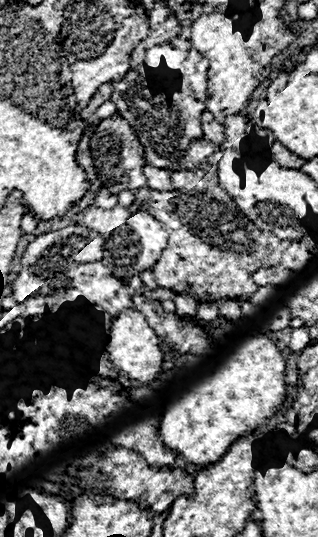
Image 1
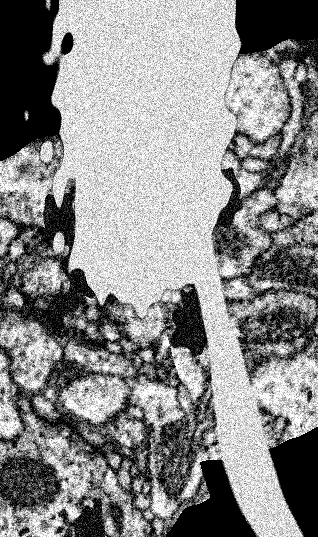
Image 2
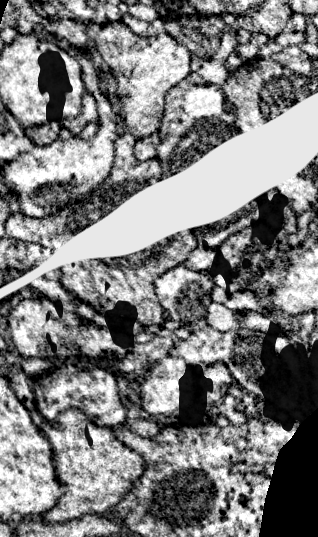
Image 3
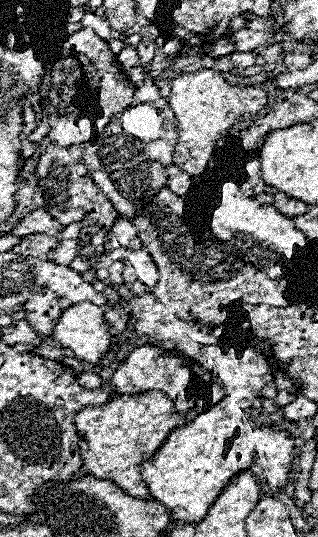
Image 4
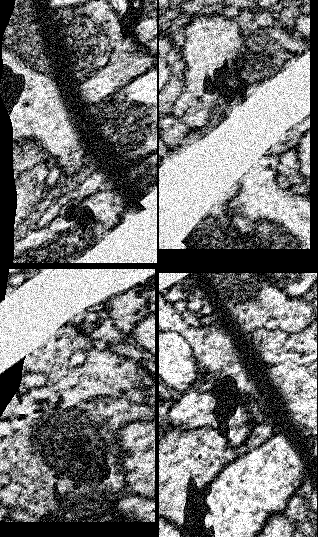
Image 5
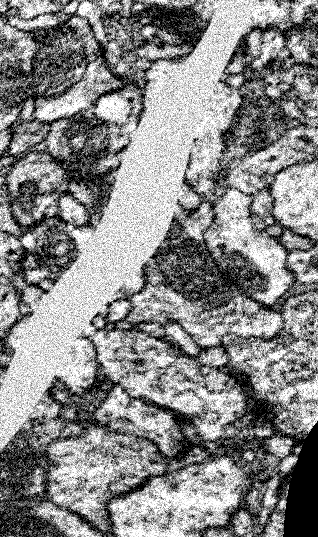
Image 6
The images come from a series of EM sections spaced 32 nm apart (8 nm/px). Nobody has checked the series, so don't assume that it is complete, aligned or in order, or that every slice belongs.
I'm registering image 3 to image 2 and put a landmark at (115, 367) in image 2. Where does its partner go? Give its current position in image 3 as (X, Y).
(155, 352)

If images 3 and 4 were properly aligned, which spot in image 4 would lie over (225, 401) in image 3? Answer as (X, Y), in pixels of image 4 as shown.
(27, 328)

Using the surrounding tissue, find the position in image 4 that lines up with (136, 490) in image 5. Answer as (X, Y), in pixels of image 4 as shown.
(89, 469)

